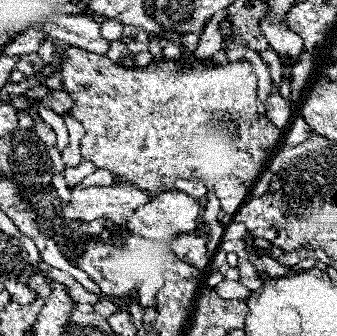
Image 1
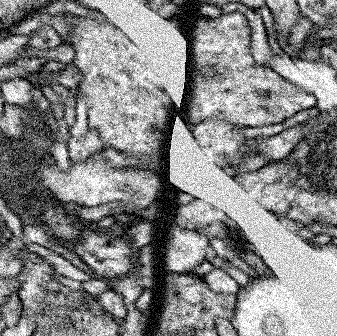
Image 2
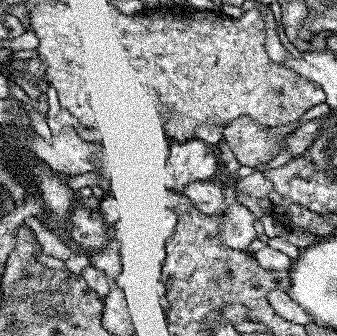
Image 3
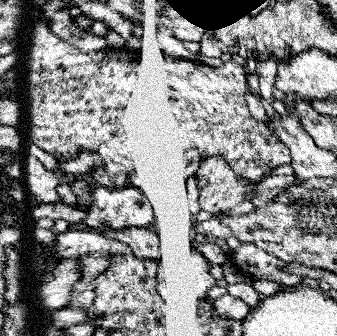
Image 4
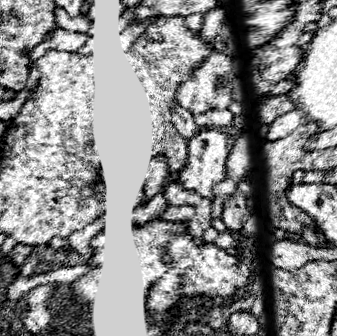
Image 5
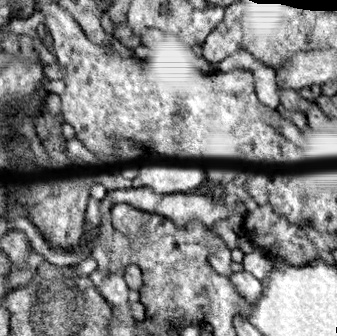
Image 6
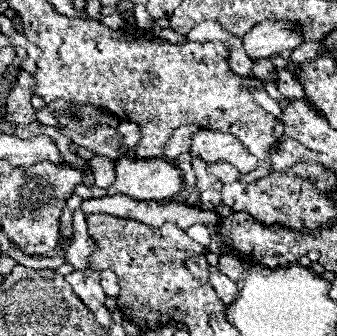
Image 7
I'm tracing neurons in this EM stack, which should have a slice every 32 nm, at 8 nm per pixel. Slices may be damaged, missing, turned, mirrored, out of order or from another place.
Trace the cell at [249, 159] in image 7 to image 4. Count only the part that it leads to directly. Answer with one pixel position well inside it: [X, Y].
[219, 190]

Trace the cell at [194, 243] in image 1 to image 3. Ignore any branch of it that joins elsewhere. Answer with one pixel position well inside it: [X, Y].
[209, 197]

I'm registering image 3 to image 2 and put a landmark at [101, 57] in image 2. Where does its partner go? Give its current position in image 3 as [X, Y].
[64, 42]

